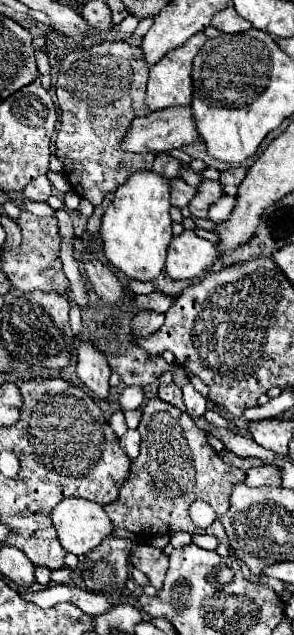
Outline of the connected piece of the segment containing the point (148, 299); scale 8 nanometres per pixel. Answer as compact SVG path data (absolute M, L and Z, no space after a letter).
M152 292L148 296L136 296L136 306L138 308L148 308L148 310L156 310L156 312L168 312L168 308L172 306L174 296L164 294L164 292Z

